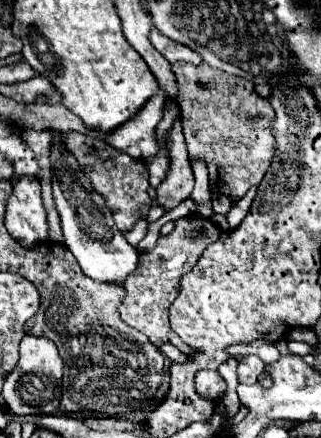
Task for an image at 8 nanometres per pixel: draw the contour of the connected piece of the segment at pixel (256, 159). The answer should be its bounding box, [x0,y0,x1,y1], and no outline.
[173,61,275,201]

